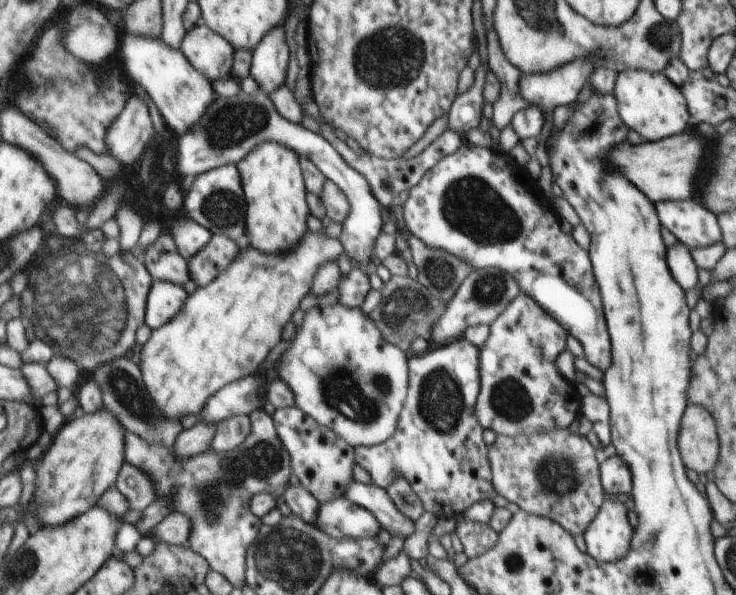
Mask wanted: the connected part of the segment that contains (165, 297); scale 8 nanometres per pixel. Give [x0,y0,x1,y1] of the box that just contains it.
[145,281,189,330]

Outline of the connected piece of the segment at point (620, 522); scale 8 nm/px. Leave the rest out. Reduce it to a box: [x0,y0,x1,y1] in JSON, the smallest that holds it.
[583,498,633,563]

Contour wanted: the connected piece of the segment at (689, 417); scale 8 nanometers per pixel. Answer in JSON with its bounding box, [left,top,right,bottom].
[677,404,719,475]

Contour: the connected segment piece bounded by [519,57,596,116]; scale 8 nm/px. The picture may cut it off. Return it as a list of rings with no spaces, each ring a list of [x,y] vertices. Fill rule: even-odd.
[[[589,57],[574,60],[548,73],[523,74],[519,90],[526,101],[542,106],[550,116],[554,108],[577,100],[595,68],[595,57]]]

